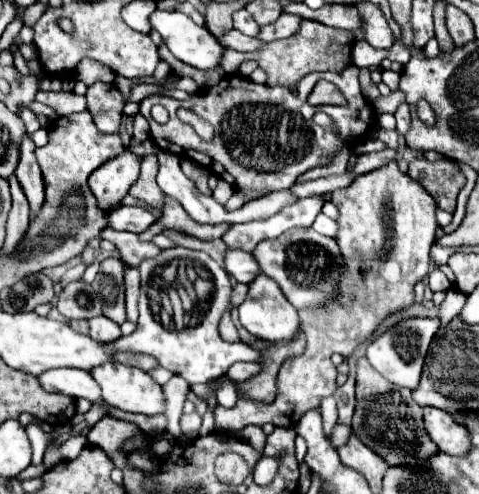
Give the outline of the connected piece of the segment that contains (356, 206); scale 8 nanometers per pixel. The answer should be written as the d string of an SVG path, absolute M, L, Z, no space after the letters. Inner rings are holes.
M390 161L388 165L374 169L370 173L360 175L350 187L338 189L332 193L332 203L338 207L340 215L336 219L338 223L338 235L336 243L340 247L340 253L344 257L344 277L342 277L342 303L336 303L332 309L322 307L322 311L298 311L300 315L300 327L306 333L308 345L302 355L286 359L282 363L278 373L278 397L274 403L258 403L252 399L238 399L236 407L216 407L216 429L238 433L240 429L248 425L264 425L272 423L276 427L290 427L294 429L294 423L304 415L304 411L312 411L320 407L320 401L328 395L334 395L336 391L336 367L330 361L334 353L340 353L342 357L352 355L352 351L364 343L374 329L394 311L412 305L414 303L414 285L422 281L428 275L428 261L430 261L430 247L436 241L436 203L432 195L416 181L410 179L406 173L402 173L396 165L396 161Z

